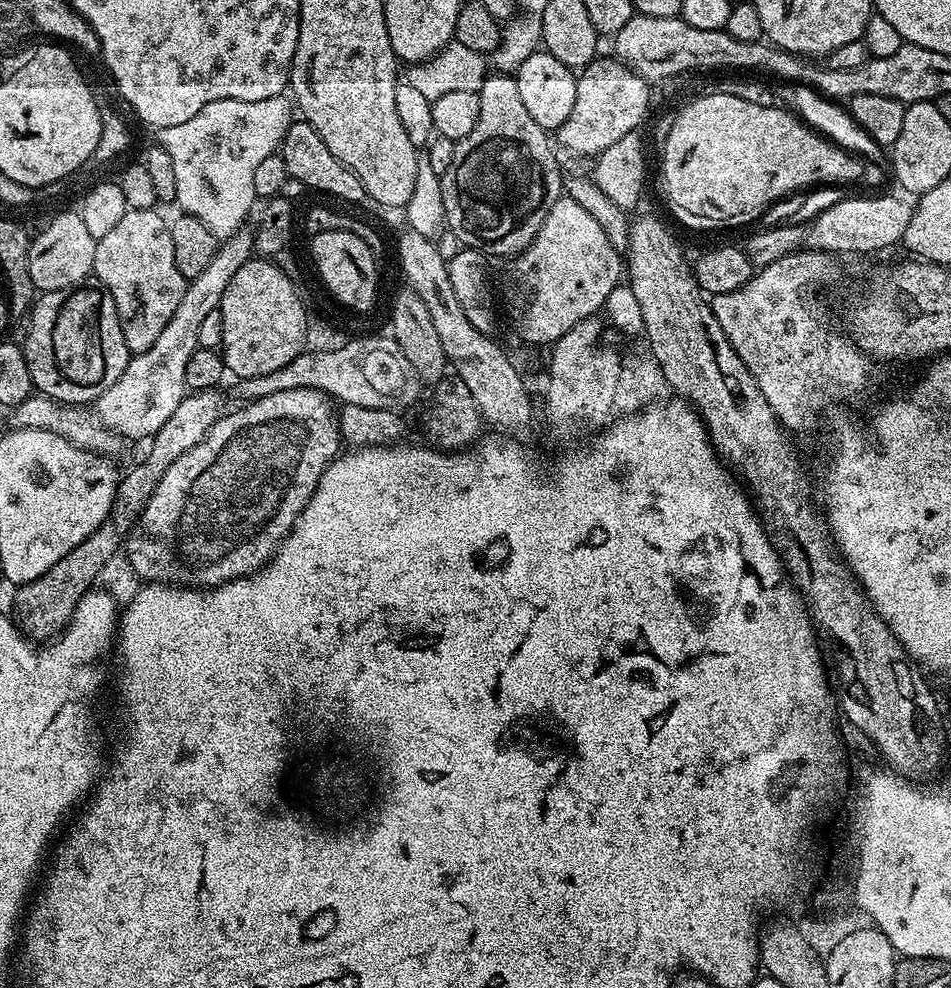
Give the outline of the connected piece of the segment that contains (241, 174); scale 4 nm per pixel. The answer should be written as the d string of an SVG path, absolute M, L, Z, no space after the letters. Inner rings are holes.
M281 94L262 102L210 102L210 106L202 106L202 110L198 110L198 114L194 114L194 118L189 118L187 122L159 129L159 147L170 154L170 159L174 162L174 175L178 178L175 203L180 204L179 211L206 222L206 226L210 226L210 234L214 234L220 242L229 240L233 234L241 231L245 227L244 219L247 218L252 203L257 203L258 200L254 194L254 173L265 158L273 156L283 145L284 136L293 122L293 101Z

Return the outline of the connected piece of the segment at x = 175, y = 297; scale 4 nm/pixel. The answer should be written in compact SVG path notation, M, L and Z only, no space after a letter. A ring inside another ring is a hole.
M129 208L126 214L109 230L106 238L97 240L94 250L95 279L100 287L106 289L110 298L114 298L114 306L118 310L118 322L122 326L122 334L126 338L129 353L135 354L150 350L154 342L158 342L158 334L166 330L170 318L174 318L174 310L178 310L178 302L182 302L182 294L186 287L184 276L178 270L178 262L174 262L174 242L170 242L170 224L159 216L159 211L147 208L134 210Z

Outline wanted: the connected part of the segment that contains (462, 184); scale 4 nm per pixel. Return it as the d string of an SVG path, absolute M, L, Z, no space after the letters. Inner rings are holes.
M485 75L479 91L478 122L474 122L474 130L470 130L466 138L456 141L454 162L450 162L450 170L440 177L442 206L447 231L455 235L463 247L476 248L488 258L515 258L530 247L550 206L560 199L562 178L560 182L560 168L548 141L549 133L530 118L515 75L495 75Z

